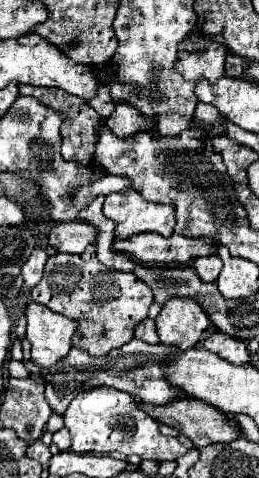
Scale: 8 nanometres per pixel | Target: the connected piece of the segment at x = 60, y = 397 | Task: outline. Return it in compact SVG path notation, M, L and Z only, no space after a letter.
M132 340L132 342L124 344L120 350L116 348L114 352L110 352L106 356L98 356L98 358L90 356L84 350L72 348L66 358L62 358L58 364L48 368L48 374L44 380L46 382L46 400L56 414L62 414L76 394L96 388L96 386L112 386L112 388L132 394L140 402L158 404L158 406L168 404L170 400L190 398L190 396L186 396L186 392L182 392L182 388L168 384L168 380L162 372L162 368L166 368L166 360L176 356L176 352L180 352L180 348L172 348L166 344L152 346L152 344L146 344L140 340Z

